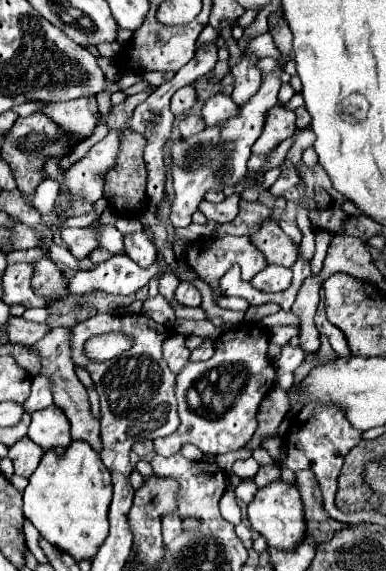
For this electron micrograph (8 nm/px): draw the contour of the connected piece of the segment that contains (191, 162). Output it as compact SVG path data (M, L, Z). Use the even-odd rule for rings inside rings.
M268 74L262 78L262 86L246 106L240 108L240 116L232 118L232 122L216 128L204 128L198 136L180 140L172 148L172 180L174 180L174 192L176 200L172 204L170 222L174 228L188 226L192 222L192 214L198 210L198 204L202 202L204 194L208 190L222 190L224 184L238 184L238 180L246 174L246 162L250 158L250 148L258 134L262 132L266 112L276 106L278 102L278 90L280 90L280 78L278 74Z

